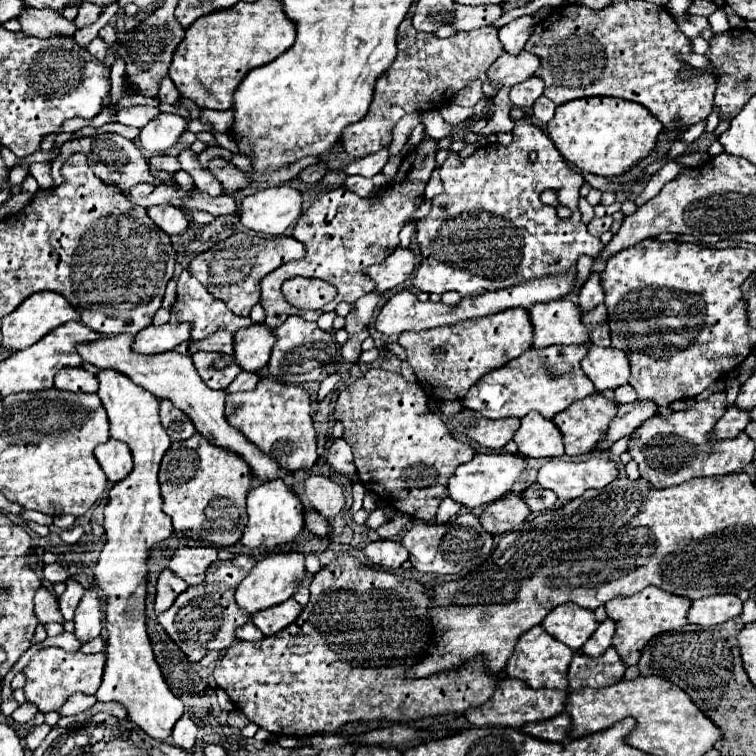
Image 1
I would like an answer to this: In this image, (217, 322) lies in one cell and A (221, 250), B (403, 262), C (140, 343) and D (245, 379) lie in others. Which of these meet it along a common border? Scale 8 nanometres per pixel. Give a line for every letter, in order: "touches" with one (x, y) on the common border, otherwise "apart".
A: touches (213, 296)
B: apart
C: touches (183, 322)
D: apart

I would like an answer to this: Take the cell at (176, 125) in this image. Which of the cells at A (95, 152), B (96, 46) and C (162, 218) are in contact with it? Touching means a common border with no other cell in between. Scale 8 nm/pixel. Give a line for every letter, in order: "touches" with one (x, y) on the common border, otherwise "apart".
A: touches (141, 149)
B: apart
C: apart

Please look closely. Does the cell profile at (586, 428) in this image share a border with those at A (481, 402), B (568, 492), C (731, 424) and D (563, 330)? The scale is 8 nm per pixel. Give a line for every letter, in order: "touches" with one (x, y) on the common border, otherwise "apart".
A: touches (571, 404)
B: touches (581, 457)
C: apart
D: apart

